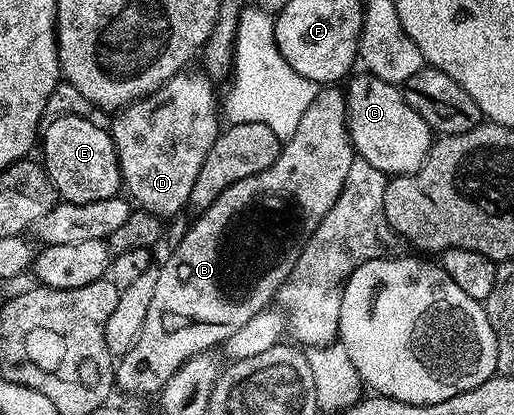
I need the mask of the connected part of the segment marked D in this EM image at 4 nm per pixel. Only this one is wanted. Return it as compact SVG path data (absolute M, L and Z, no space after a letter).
M190 70L177 71L167 83L152 93L121 108L111 118L115 119L108 123L114 147L118 150L125 194L141 210L152 213L163 221L169 221L173 215L187 210L186 202L192 193L192 185L196 185L196 173L200 173L200 165L204 165L204 157L208 157L208 149L212 149L220 130L220 99L219 96L218 99L214 96L215 80L205 70Z

